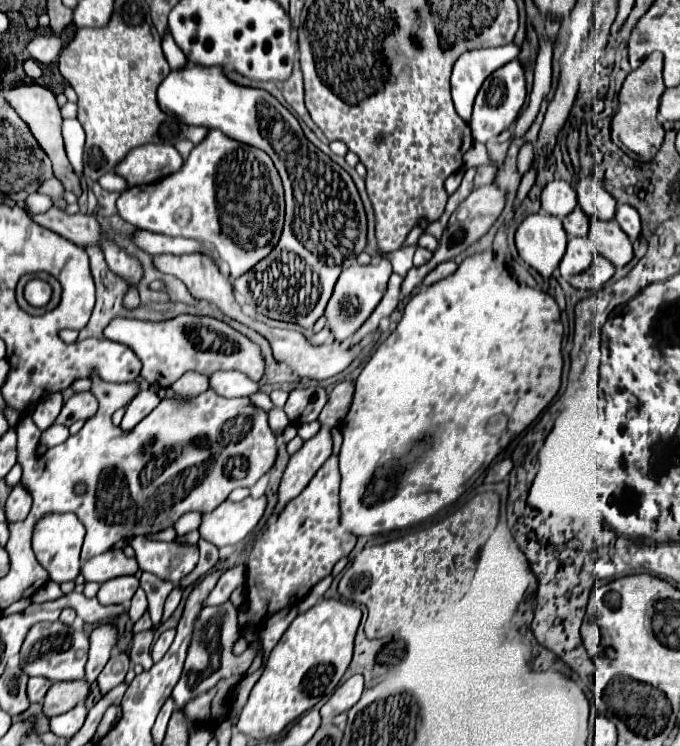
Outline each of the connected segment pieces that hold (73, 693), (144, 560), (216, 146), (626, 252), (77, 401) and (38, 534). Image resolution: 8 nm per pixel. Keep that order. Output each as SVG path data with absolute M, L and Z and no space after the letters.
M85 679L69 681L69 683L53 683L49 693L43 699L43 713L47 717L55 717L61 713L67 713L79 703L85 703L89 697L91 685Z
M135 537L129 543L135 549L135 559L143 571L153 573L155 577L171 583L179 583L185 575L189 575L197 561L199 549L197 547L181 547L177 543L161 543L161 541L147 541L143 537Z
M211 129L207 137L193 147L181 171L155 183L129 187L119 195L117 211L127 223L139 229L147 229L151 233L161 233L169 237L187 237L211 243L213 247L217 247L219 259L227 265L231 277L237 279L243 273L251 271L279 243L285 221L285 197L281 177L265 151L235 141L223 135L219 129Z
M591 219L587 241L593 251L601 253L617 269L625 267L633 259L633 245L615 221L605 223L599 219Z
M85 391L85 393L75 393L71 395L65 403L63 403L63 409L61 413L55 417L53 425L73 425L75 421L87 421L91 419L95 413L97 413L99 405L97 405L97 399L93 393Z
M53 513L41 519L35 527L33 533L33 551L37 561L49 571L51 581L63 583L63 581L73 581L79 575L79 553L85 537L85 527L83 523L73 515L73 513Z

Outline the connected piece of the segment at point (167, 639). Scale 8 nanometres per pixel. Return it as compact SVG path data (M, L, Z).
M175 629L163 631L163 633L159 635L159 639L155 641L155 645L153 645L153 649L151 649L151 657L153 657L155 663L167 653L167 649L169 649L171 643L173 643L173 637L175 637Z

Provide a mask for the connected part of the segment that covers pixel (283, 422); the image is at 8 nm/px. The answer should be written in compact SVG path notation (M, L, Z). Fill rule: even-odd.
M273 407L273 409L269 411L269 427L273 429L273 433L285 429L287 425L289 425L289 419L287 419L285 411L279 409L279 407Z

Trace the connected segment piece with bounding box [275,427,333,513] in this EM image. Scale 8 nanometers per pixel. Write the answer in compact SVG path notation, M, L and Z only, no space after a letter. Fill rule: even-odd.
M321 427L315 437L305 441L305 445L291 455L289 465L283 473L283 481L279 485L279 503L275 513L279 513L285 503L289 503L293 497L297 497L303 487L313 479L313 475L319 471L319 467L331 457L333 451L333 435L329 427Z

